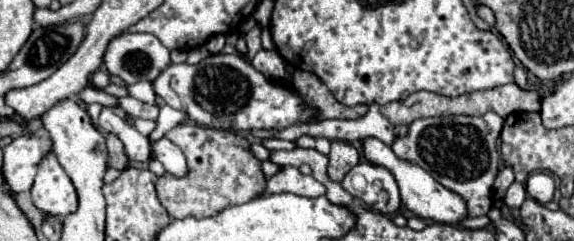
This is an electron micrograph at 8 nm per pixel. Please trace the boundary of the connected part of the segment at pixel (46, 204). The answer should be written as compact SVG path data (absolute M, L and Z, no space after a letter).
M53 153L39 163L31 197L35 207L47 215L65 217L77 209L77 191Z

